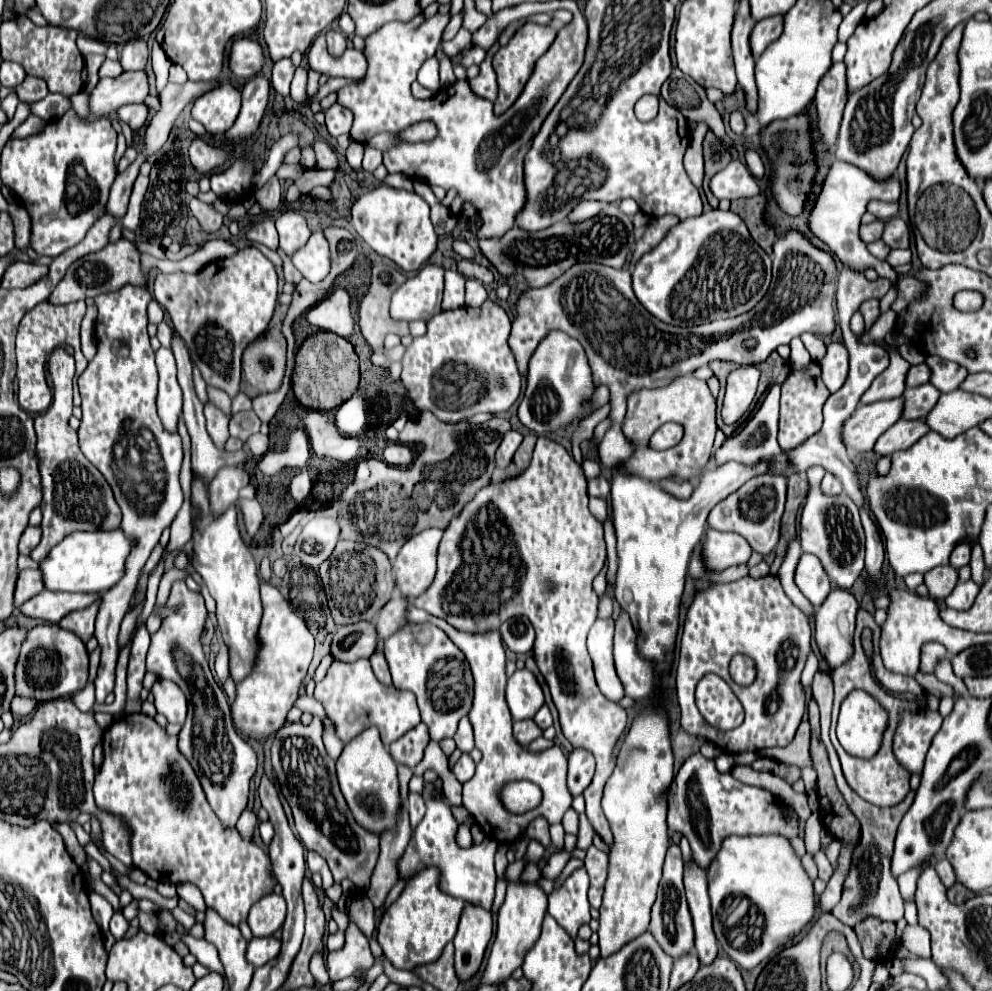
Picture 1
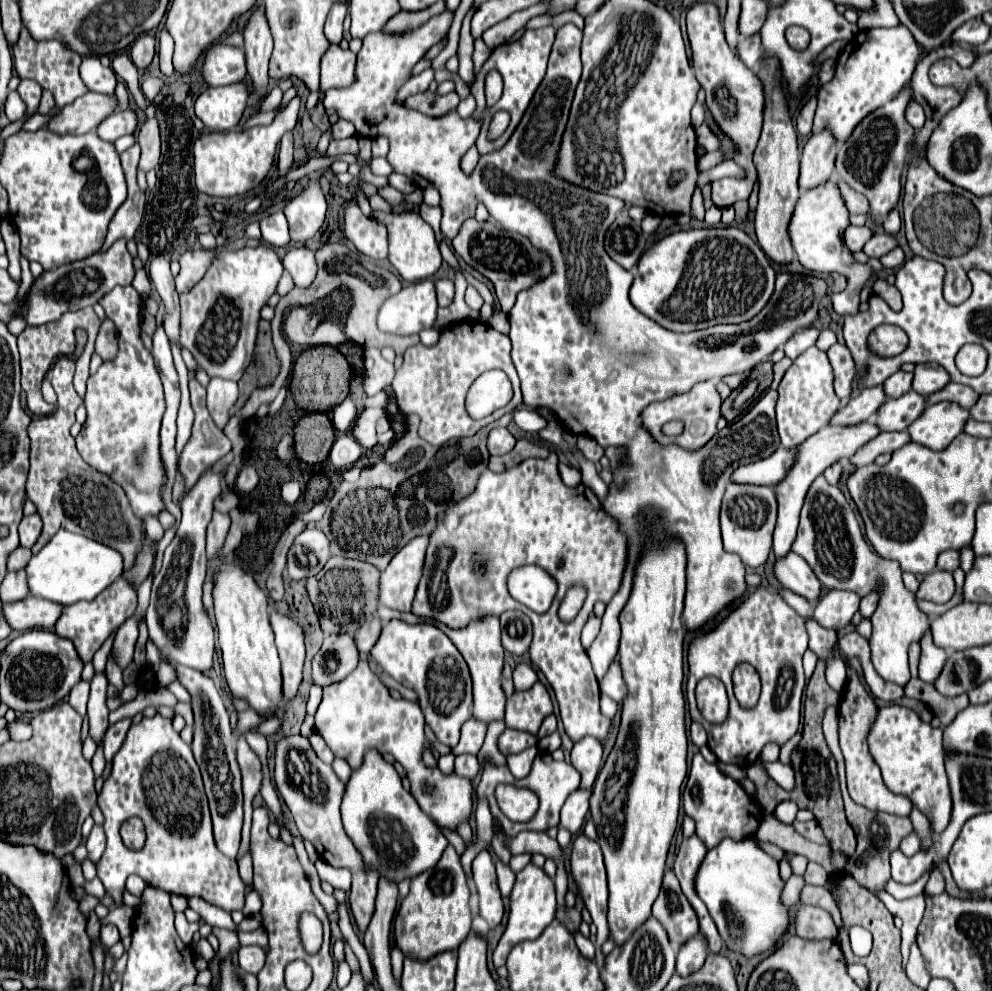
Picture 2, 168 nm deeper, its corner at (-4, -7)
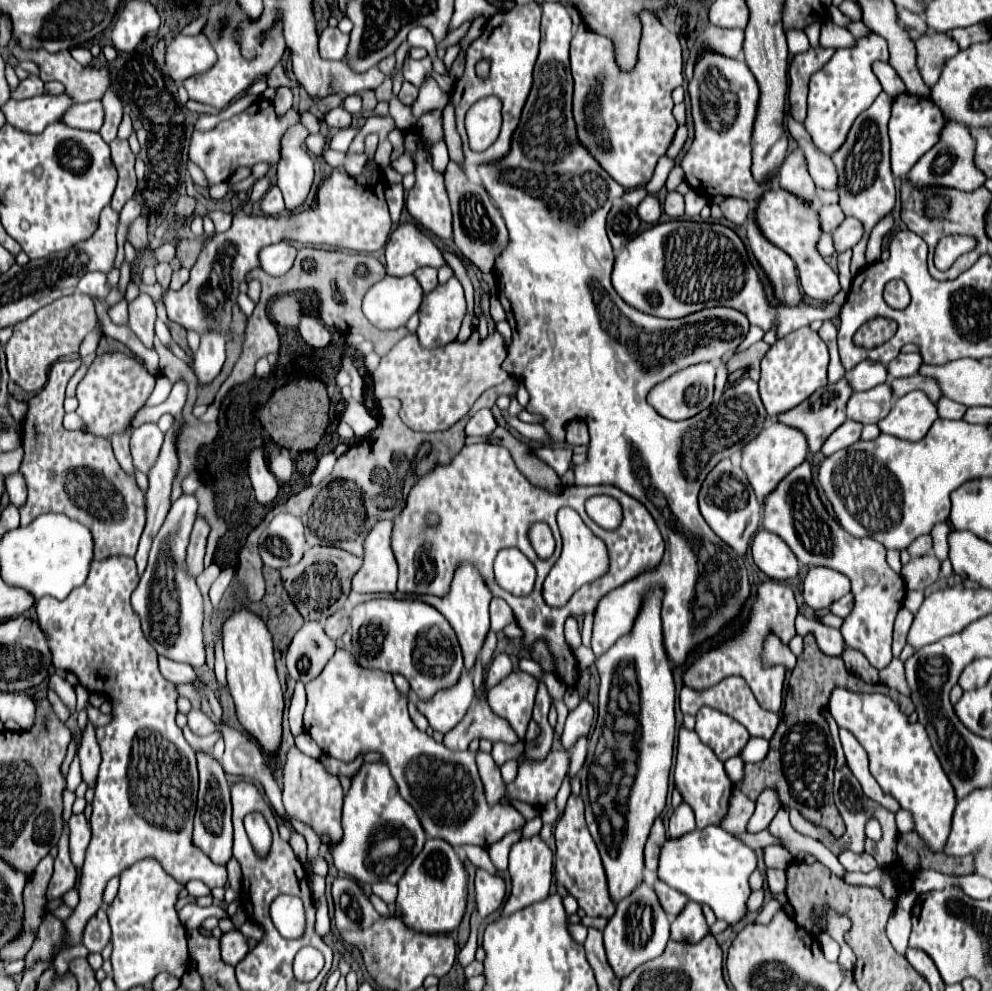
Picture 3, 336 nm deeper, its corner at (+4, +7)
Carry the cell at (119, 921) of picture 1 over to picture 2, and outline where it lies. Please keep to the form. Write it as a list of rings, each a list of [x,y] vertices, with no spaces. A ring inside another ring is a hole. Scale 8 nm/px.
[[[105,924],[105,926],[101,928],[101,942],[103,942],[107,948],[111,948],[117,940],[119,940],[119,930],[117,930],[113,924]]]

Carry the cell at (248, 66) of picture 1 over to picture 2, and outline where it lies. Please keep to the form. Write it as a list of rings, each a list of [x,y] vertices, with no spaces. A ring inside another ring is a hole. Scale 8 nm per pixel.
[[[215,44],[205,54],[203,76],[209,86],[227,86],[245,80],[245,50],[227,44]]]

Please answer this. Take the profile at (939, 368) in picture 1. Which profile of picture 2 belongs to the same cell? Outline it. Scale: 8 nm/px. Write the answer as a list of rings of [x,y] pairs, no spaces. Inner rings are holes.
[[[925,362],[915,366],[915,378],[913,378],[913,390],[921,392],[923,396],[931,396],[939,390],[943,390],[951,382],[951,376],[945,368],[941,368],[937,362]]]

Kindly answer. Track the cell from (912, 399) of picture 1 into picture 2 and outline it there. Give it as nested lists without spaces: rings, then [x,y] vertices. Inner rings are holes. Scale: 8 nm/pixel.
[[[907,392],[901,398],[891,398],[885,402],[885,408],[877,412],[875,424],[879,424],[881,430],[907,430],[909,424],[913,424],[927,408],[925,396],[917,392]]]

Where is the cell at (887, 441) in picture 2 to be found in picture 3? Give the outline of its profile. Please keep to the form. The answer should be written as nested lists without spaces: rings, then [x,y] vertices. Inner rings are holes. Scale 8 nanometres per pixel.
[[[845,420],[833,434],[829,434],[829,438],[823,442],[821,446],[821,454],[829,456],[837,450],[843,450],[845,446],[851,446],[853,442],[857,442],[861,438],[861,424],[859,422],[849,422]]]

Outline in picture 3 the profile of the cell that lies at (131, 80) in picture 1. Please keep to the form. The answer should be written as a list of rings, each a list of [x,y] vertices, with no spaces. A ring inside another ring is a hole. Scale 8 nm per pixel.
[[[41,94],[25,100],[13,100],[9,98],[1,112],[5,114],[5,122],[17,130],[39,134],[47,124],[57,122],[61,114],[71,106],[71,98],[67,94],[51,96]]]

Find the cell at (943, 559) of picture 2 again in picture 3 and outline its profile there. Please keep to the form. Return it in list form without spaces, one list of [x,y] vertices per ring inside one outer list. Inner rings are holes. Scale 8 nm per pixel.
[[[931,536],[915,538],[915,540],[911,542],[911,546],[907,548],[907,552],[911,554],[911,558],[915,558],[915,556],[923,556],[923,554],[929,554],[929,552],[931,552]]]

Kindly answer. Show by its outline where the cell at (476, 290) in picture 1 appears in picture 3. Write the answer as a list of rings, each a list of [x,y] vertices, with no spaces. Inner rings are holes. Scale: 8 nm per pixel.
[[[449,278],[435,290],[423,294],[419,306],[419,344],[423,348],[439,348],[455,340],[466,314],[463,286],[457,278]]]

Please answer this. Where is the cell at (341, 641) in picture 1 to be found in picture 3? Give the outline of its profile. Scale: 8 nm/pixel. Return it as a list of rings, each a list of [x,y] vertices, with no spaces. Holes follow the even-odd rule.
[[[305,622],[285,652],[287,672],[293,680],[307,684],[321,674],[333,654],[335,642],[327,638],[323,626],[319,622]]]

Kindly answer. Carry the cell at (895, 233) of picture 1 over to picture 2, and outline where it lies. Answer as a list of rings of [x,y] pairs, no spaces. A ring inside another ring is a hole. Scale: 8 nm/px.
[[[883,232],[883,234],[875,234],[875,236],[865,244],[863,252],[865,252],[865,254],[869,254],[871,258],[881,258],[883,254],[891,252],[891,250],[893,250],[893,248],[897,248],[897,246],[899,246],[897,238],[895,238],[893,234]]]

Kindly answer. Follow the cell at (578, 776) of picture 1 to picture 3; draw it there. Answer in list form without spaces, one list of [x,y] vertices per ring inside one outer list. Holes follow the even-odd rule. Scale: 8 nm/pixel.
[[[583,700],[575,710],[569,712],[567,722],[565,722],[565,730],[563,730],[563,736],[561,736],[565,750],[571,750],[579,736],[591,732],[593,718],[595,718],[595,710],[593,710],[589,700]]]

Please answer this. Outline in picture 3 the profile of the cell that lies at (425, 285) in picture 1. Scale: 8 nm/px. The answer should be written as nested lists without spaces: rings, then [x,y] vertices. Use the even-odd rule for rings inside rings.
[[[385,276],[373,284],[363,298],[363,314],[379,330],[395,330],[417,312],[423,290],[413,276]]]

